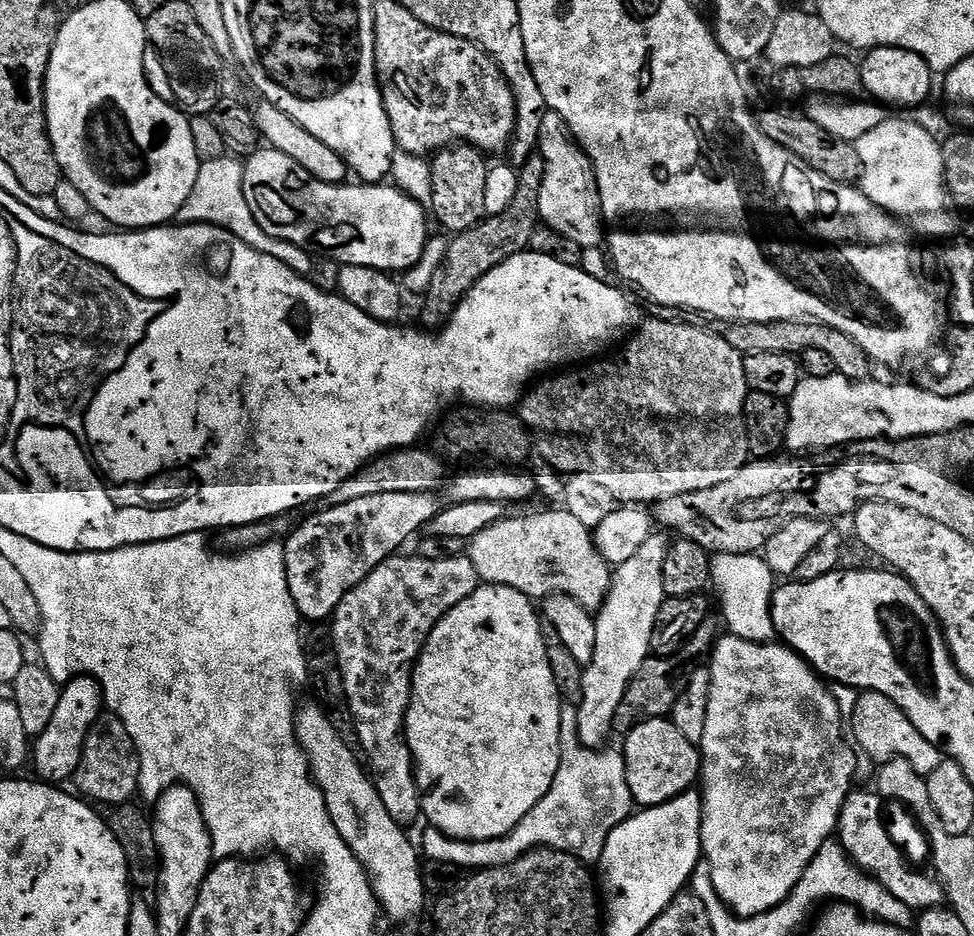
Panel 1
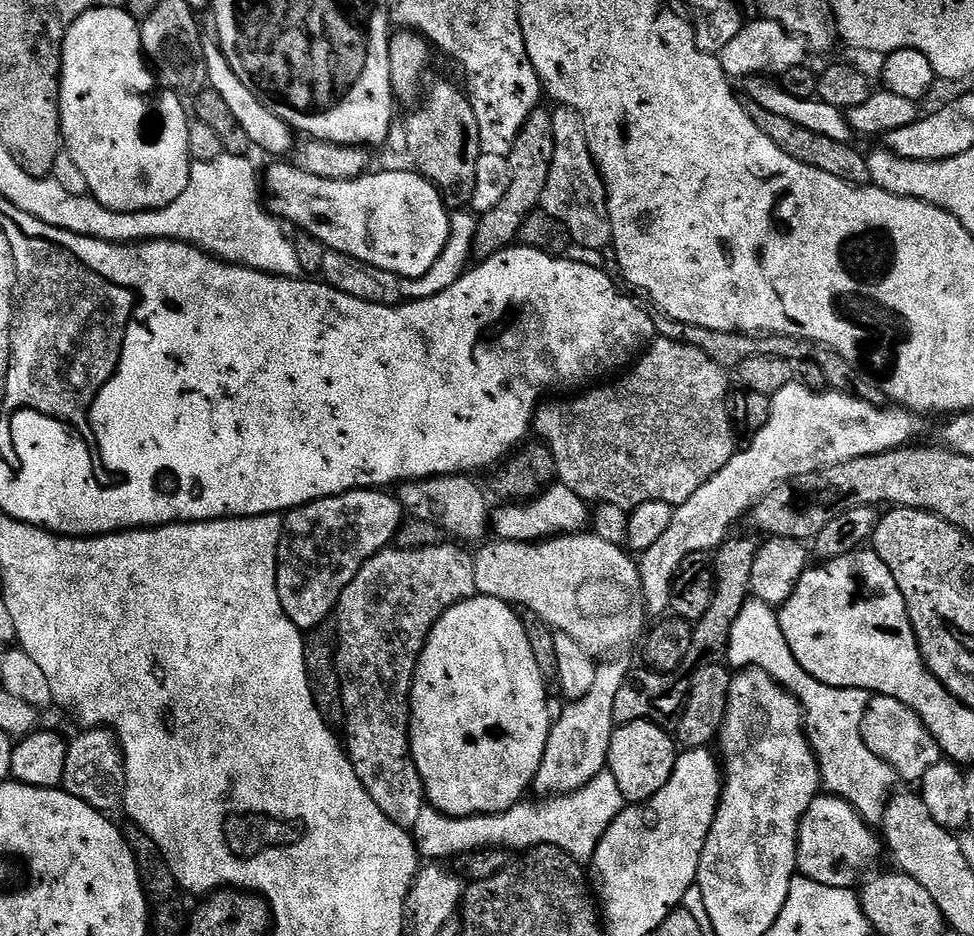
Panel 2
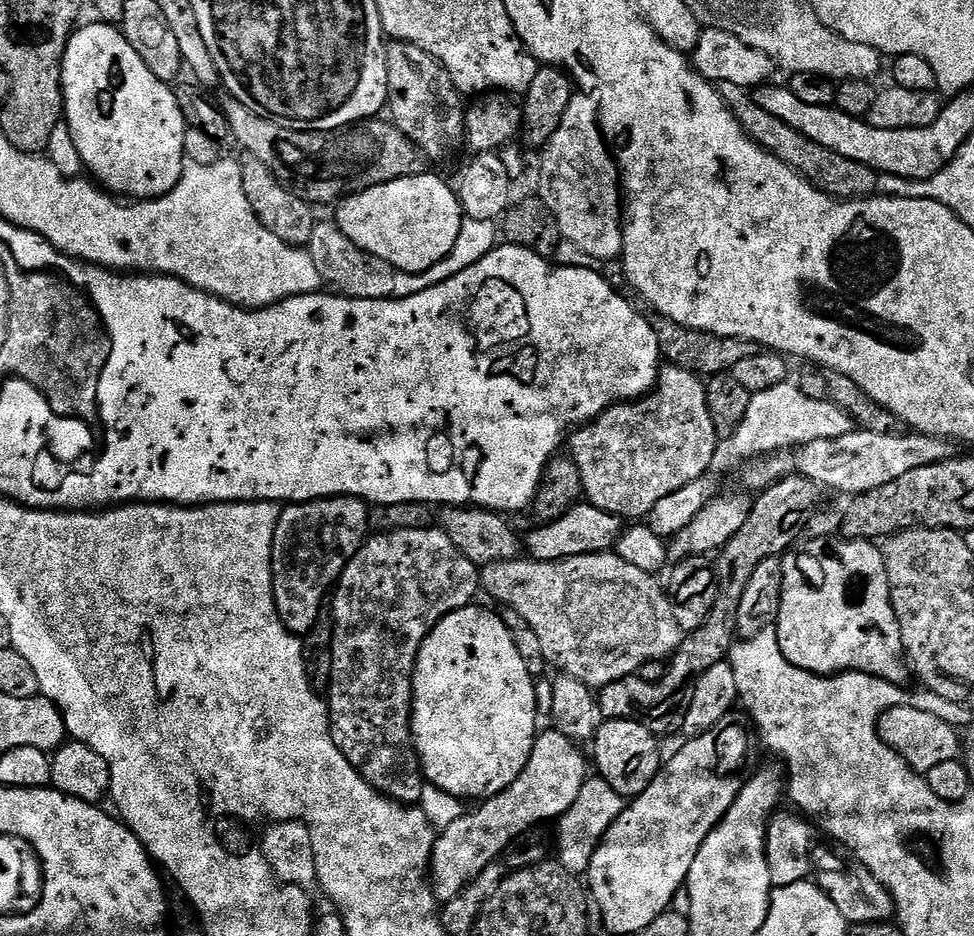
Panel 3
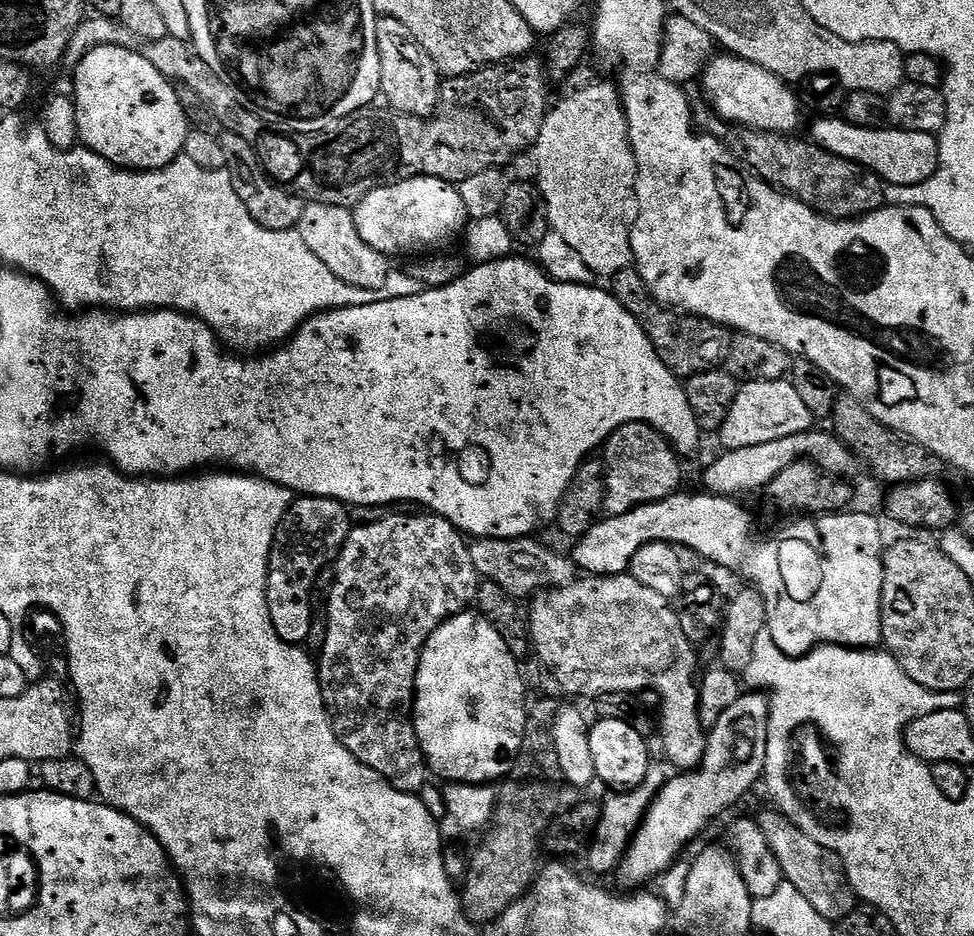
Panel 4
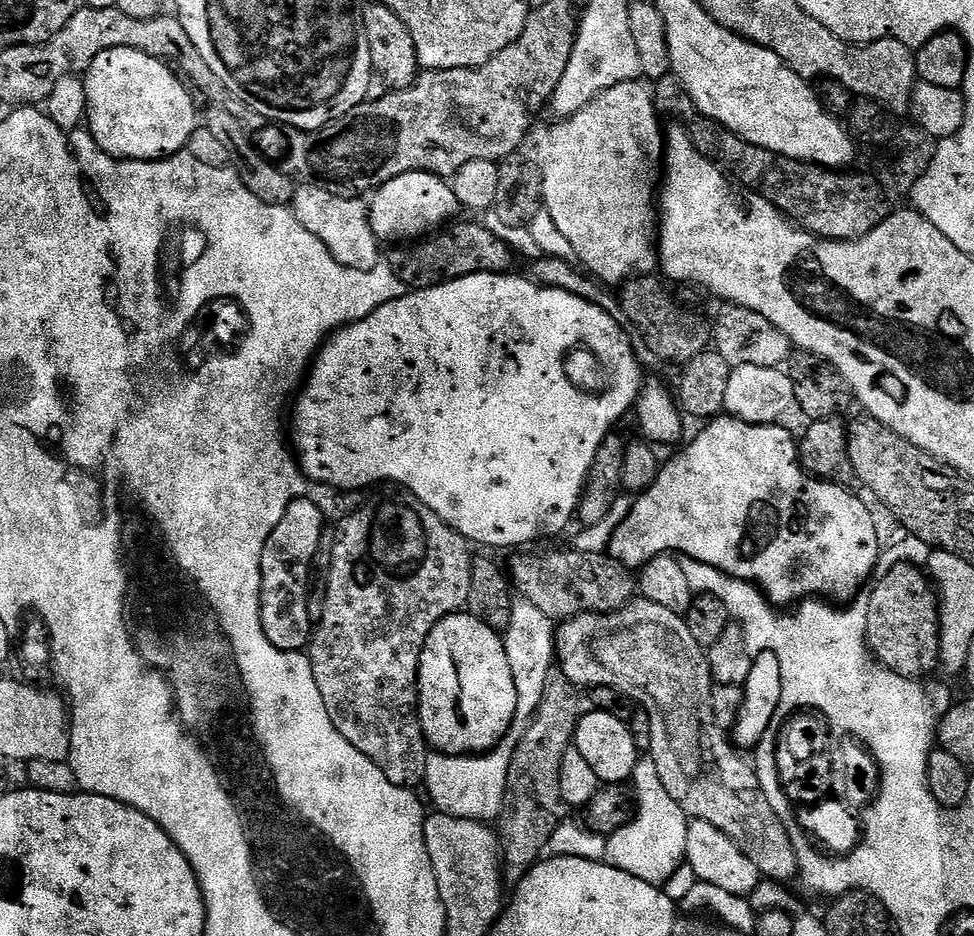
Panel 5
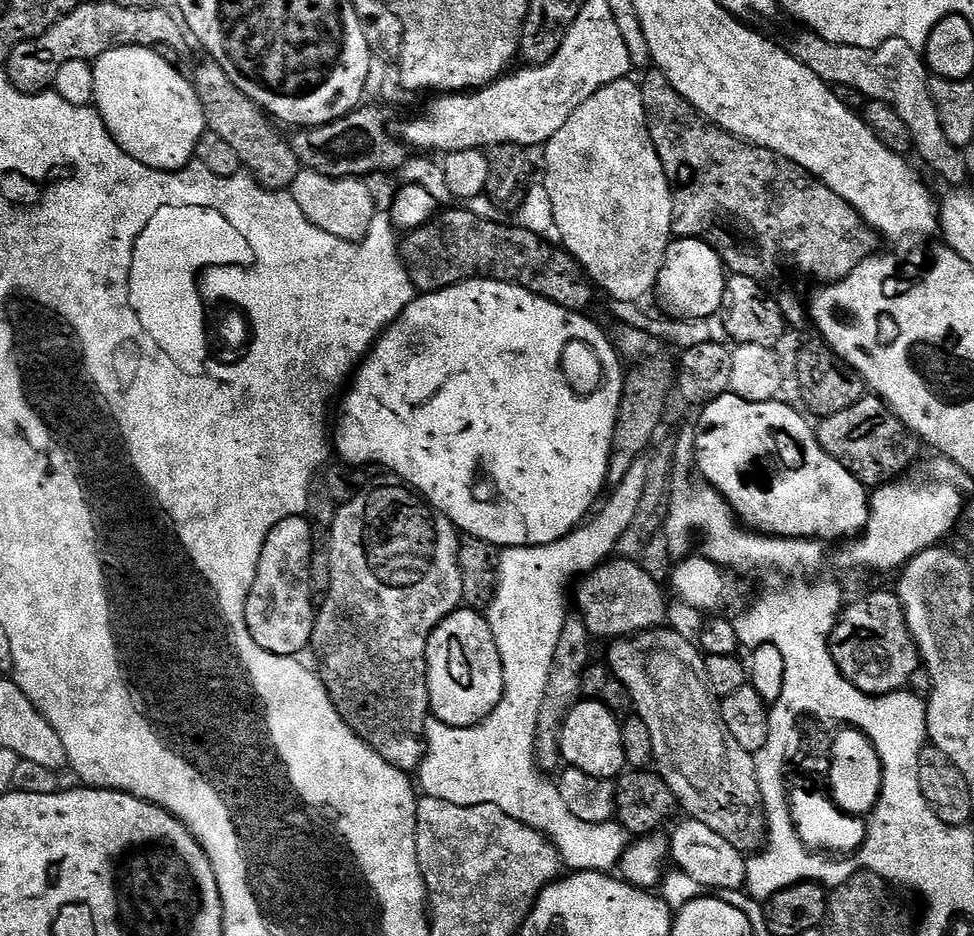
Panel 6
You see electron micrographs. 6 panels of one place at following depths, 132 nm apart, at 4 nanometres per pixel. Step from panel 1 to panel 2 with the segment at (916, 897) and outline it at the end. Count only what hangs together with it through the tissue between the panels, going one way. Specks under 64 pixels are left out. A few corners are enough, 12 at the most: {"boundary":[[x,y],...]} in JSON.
{"boundary":[[821,794],[796,831],[797,873],[836,884],[882,840],[850,802]]}

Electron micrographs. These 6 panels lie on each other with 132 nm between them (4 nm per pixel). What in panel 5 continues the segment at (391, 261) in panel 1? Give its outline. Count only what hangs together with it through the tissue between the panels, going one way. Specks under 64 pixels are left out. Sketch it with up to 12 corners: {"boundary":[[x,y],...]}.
{"boundary":[[402,174],[371,193],[377,240],[400,246],[461,211],[451,183]]}

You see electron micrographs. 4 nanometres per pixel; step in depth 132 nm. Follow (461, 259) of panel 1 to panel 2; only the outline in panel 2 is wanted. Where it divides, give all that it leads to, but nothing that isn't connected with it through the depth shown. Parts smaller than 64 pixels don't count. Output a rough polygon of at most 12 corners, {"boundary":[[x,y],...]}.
{"boundary":[[552,112],[526,118],[507,156],[510,190],[476,221],[472,255],[517,243],[554,158]]}

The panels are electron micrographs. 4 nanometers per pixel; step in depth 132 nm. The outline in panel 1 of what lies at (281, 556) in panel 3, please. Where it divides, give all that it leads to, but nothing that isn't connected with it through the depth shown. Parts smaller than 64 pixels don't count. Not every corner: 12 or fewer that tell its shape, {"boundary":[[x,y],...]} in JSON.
{"boundary":[[432,492],[325,507],[284,544],[290,598],[327,621],[436,517]]}

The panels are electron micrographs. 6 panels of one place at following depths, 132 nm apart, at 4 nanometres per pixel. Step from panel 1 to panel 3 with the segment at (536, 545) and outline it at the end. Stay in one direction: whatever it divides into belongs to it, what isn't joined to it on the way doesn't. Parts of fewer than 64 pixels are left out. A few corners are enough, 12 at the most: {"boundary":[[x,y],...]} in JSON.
{"boundary":[[615,551],[479,569],[557,673],[593,690],[667,661],[657,577]]}

